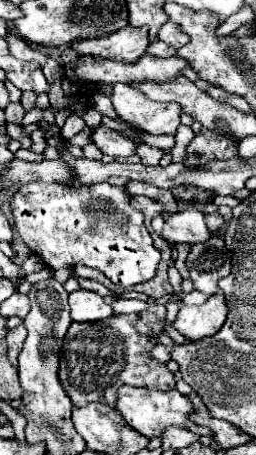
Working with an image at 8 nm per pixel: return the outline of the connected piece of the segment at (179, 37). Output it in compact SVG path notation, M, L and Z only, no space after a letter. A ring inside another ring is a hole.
M171 20L167 24L163 24L163 28L159 28L157 36L159 36L159 40L163 40L165 44L169 44L173 48L181 48L189 42L189 36L183 34L183 30L179 30L179 24L175 24Z

